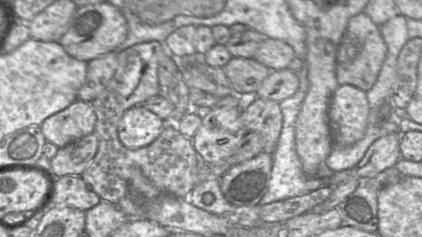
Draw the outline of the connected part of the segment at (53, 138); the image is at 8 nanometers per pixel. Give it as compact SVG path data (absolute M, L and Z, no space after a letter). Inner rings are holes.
M77 99L65 109L47 117L40 127L46 141L60 148L93 133L96 121L91 102Z

